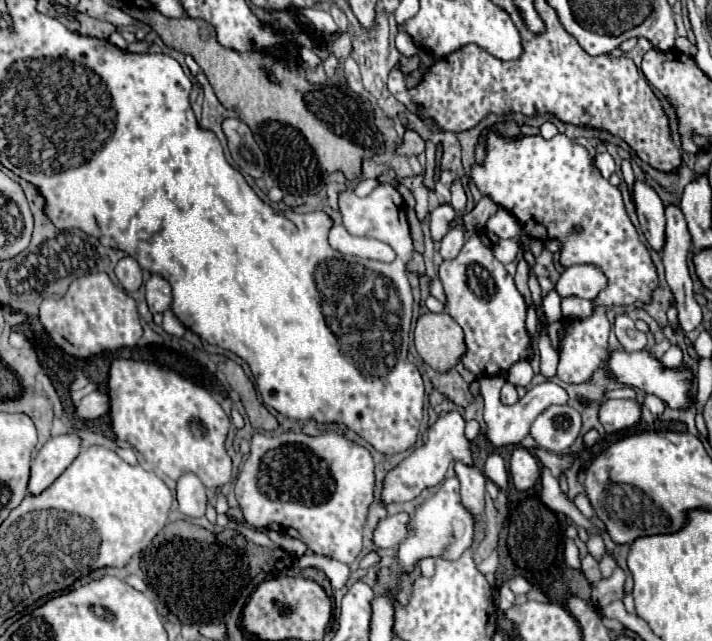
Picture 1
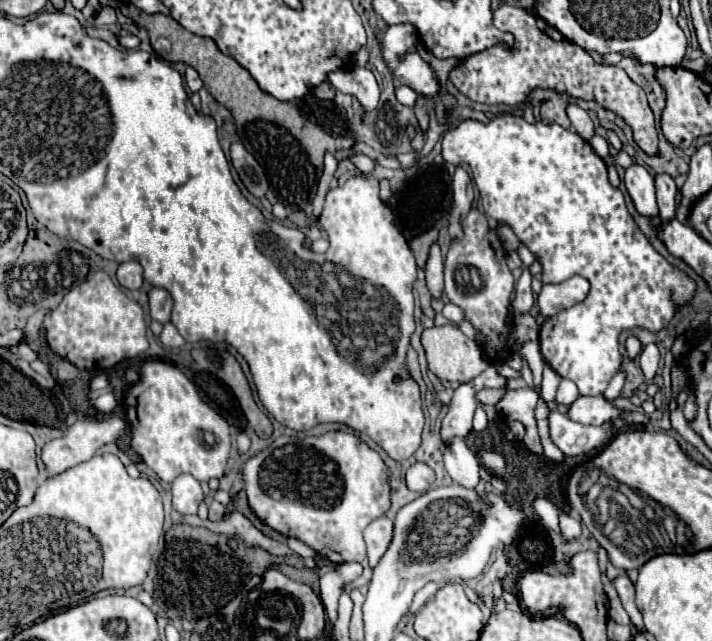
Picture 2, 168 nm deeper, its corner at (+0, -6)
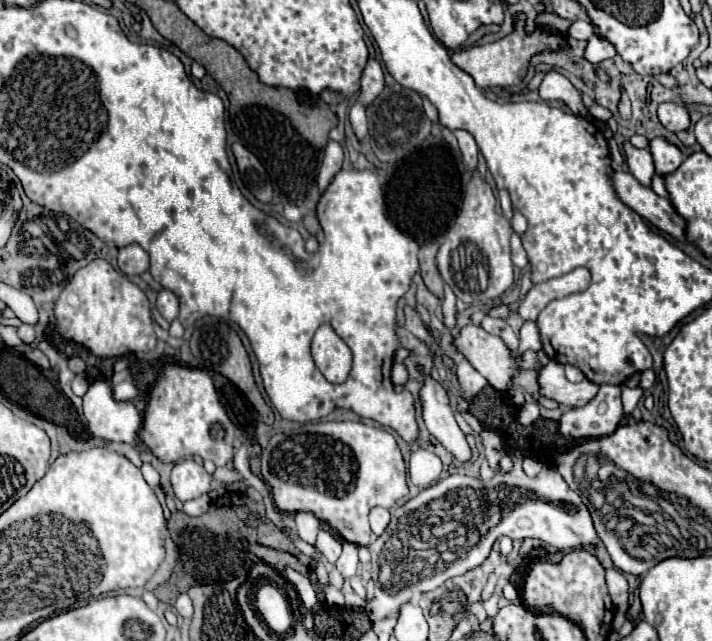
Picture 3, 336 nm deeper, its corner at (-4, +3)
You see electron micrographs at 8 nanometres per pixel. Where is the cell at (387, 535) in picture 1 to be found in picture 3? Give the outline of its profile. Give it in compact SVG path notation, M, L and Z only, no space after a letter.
M373 507L371 513L369 513L371 531L373 531L377 537L383 535L383 531L385 531L387 525L389 525L389 519L391 519L391 515L389 515L387 509L383 509L383 507Z

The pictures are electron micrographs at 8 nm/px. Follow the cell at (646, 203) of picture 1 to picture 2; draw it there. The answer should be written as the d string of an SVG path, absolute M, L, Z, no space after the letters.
M639 164L629 166L625 170L623 182L625 182L639 214L643 214L647 218L659 214L657 202L655 202L655 182L653 182L653 176L649 174L647 168L643 168Z

